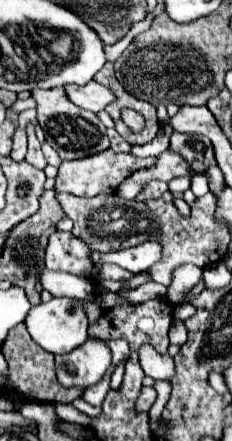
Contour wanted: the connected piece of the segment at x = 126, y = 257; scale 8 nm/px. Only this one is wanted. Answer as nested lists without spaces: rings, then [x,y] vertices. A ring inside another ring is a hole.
[[[144,243],[144,245],[136,245],[132,249],[124,249],[124,251],[112,251],[112,253],[90,253],[90,261],[94,265],[102,265],[102,263],[116,263],[124,269],[128,269],[130,273],[140,273],[150,269],[154,263],[158,263],[162,257],[162,249],[160,243]]]

